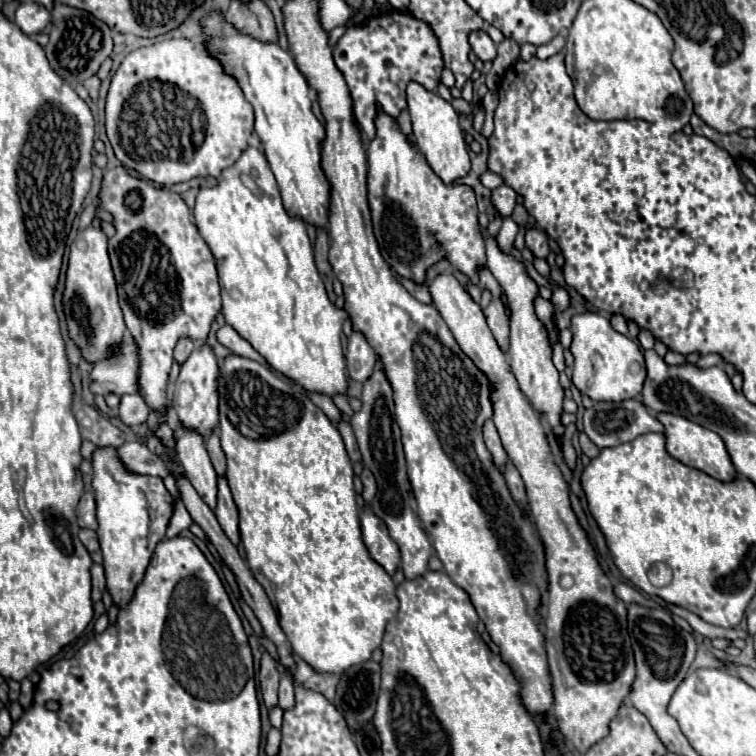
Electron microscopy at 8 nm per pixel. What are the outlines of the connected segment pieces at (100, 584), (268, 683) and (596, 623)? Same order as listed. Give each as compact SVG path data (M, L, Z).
M93 565L93 569L91 569L91 583L93 583L91 599L99 601L103 591L105 591L105 575L103 575L103 567L101 565Z
M263 651L263 657L261 657L259 685L261 685L261 693L263 693L263 701L265 701L267 709L275 707L277 705L277 689L279 689L279 671L277 671L275 659L267 651Z
M441 275L429 285L433 303L443 321L451 329L461 351L491 381L493 423L509 461L523 477L527 505L545 543L549 589L543 597L542 616L545 620L545 649L555 695L555 719L565 741L583 755L591 745L609 733L609 723L631 693L635 681L635 657L627 631L627 605L613 593L613 583L599 565L597 551L579 525L571 509L569 485L555 461L551 441L537 411L521 393L517 379L495 343L481 307L457 283L455 277Z

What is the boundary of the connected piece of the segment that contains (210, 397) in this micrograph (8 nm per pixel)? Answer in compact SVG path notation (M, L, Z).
M201 343L193 349L189 359L181 365L171 401L173 409L179 415L179 421L197 433L205 435L217 429L219 425L219 391L217 391L217 379L219 379L219 361L213 355L213 349L207 343Z

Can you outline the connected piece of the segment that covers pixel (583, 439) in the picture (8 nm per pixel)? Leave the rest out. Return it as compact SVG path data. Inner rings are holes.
M583 431L579 433L579 443L581 443L583 453L585 453L585 455L589 455L591 459L599 455L599 447L597 447L597 445L595 445L595 443L593 443L593 441L591 441L591 439L589 439L589 437L583 433Z

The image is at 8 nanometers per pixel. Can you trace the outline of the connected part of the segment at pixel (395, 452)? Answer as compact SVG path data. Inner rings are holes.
M375 365L375 371L369 381L363 383L363 395L361 395L361 411L353 413L351 425L357 437L359 451L363 455L365 467L373 473L377 481L377 495L371 501L371 509L377 517L381 517L387 527L391 539L399 545L401 551L401 569L407 579L413 579L427 571L427 561L431 557L431 541L427 533L423 531L415 509L413 509L413 497L411 497L411 483L405 469L405 457L401 447L401 435L399 425L395 421L395 407L393 407L393 391L391 385L381 369L381 365Z

